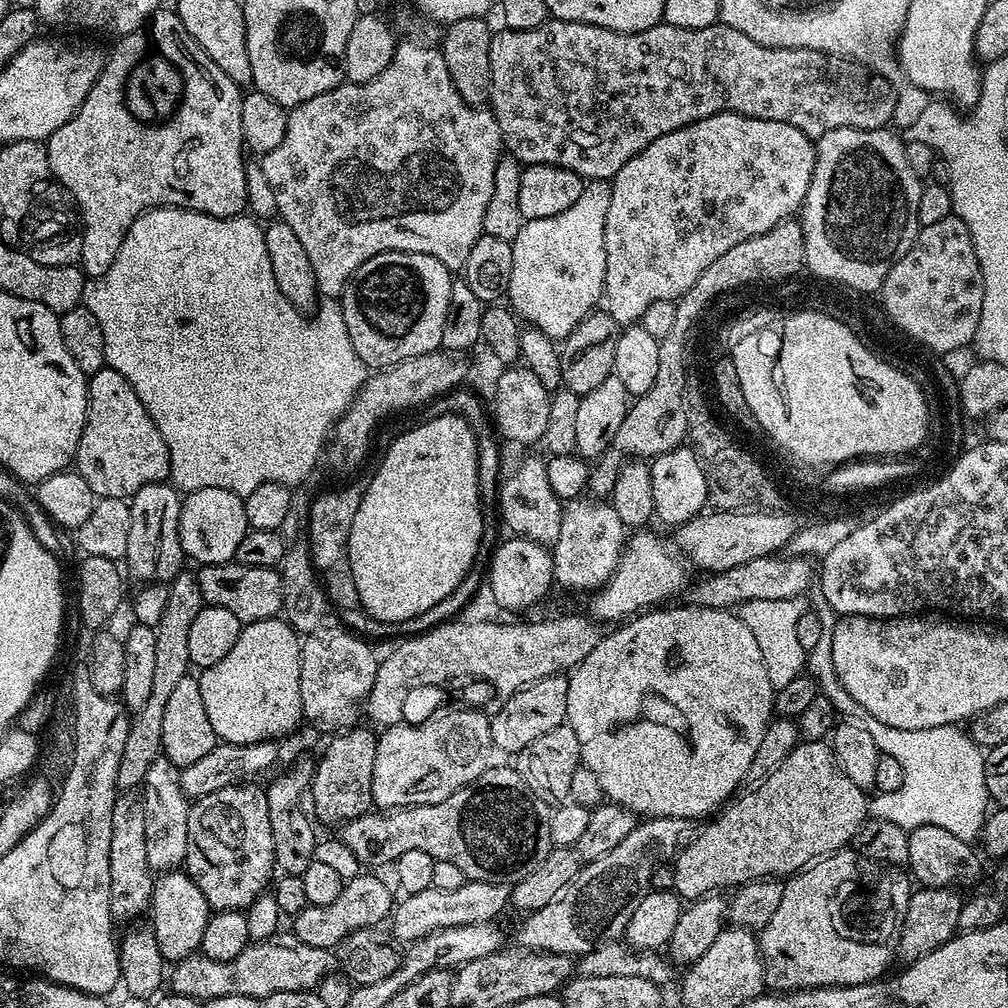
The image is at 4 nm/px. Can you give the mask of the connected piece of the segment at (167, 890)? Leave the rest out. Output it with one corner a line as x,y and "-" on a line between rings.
168,870
155,881
152,890
150,927
165,961
185,960
199,949
202,934
206,934
210,909
196,881
184,870

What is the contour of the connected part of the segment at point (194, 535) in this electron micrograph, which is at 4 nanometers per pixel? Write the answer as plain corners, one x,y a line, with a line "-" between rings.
206,486
202,490
187,493
180,501
180,517
176,527
176,536
180,539
185,557
189,561
197,560
197,565
226,564
235,561
238,545
241,544
242,538
246,538
248,531
250,529
246,518
244,497
237,492
222,490
218,486

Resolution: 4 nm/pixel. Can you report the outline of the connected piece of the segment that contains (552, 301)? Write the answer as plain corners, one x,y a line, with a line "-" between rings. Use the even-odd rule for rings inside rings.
606,180
587,181
574,206
570,210
562,210
562,214
554,214
554,218
538,218
537,220
525,220
522,230
510,242
512,253
514,254
514,270
510,270
510,282
506,293
507,303
513,312
525,325
537,328
555,342
563,342
573,332
573,330
585,320
589,314
601,303
604,295
604,283
606,282
606,242
604,241
604,223
606,222
606,210
610,210
610,194
612,185

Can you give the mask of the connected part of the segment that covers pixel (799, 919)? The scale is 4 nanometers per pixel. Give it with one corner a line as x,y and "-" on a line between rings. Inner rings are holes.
851,847
842,848
839,852
832,852
828,856
820,857
819,860
809,864
807,868
795,873
784,884
782,902
778,905
778,911
775,912
774,918
770,918
770,922
766,922
764,928
759,929
758,943
760,945
760,960
764,964
765,985
773,993
783,994
785,992
801,992
803,988
845,988
846,986
858,986
879,981
883,977
880,975
891,962
892,956
894,960
897,955
900,927
904,925
908,898
913,891
913,881
903,871
892,866
873,864
872,861
863,859
859,851
853,850

